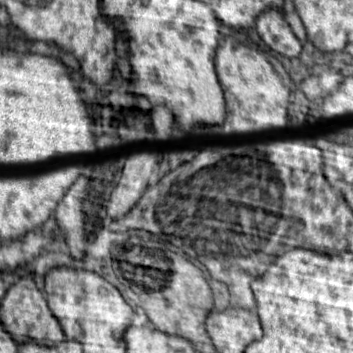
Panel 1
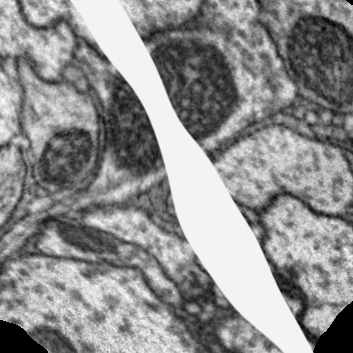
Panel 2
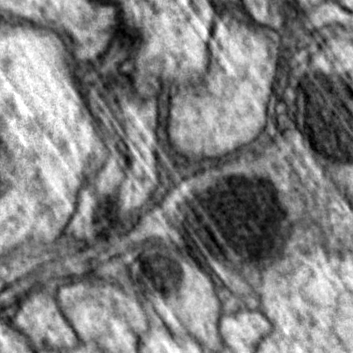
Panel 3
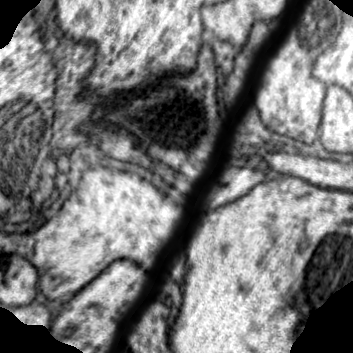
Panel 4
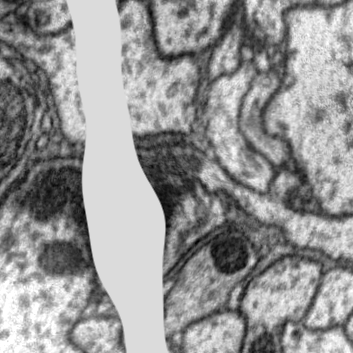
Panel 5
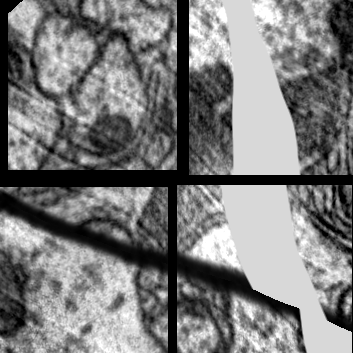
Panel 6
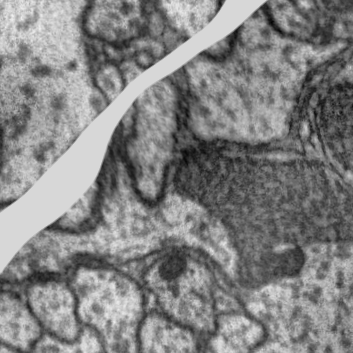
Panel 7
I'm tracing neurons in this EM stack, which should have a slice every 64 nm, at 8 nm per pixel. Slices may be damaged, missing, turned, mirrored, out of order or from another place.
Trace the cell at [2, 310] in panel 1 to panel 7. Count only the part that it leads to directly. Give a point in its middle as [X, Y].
[53, 303]

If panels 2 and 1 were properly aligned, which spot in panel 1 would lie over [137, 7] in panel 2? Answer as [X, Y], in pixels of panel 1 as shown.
[269, 297]

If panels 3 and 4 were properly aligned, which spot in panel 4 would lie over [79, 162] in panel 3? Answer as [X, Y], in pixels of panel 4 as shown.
[221, 220]

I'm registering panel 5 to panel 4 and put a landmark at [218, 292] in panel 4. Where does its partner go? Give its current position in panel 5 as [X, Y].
[324, 92]

